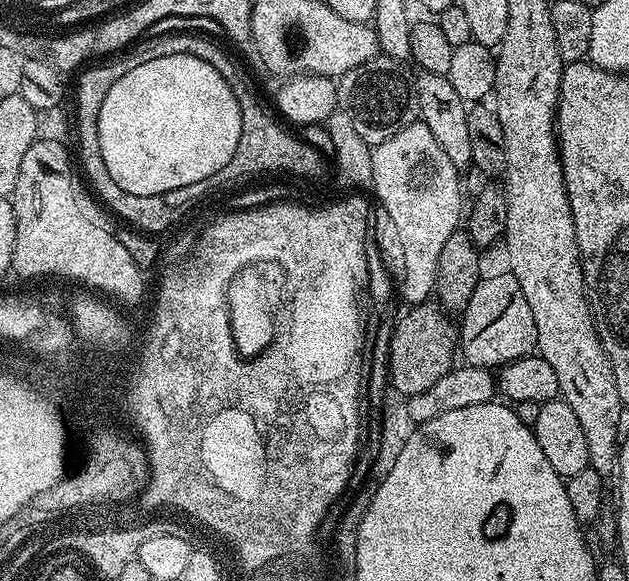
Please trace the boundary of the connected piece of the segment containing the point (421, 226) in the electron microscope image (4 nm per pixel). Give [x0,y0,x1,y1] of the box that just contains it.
[370,119,465,306]

